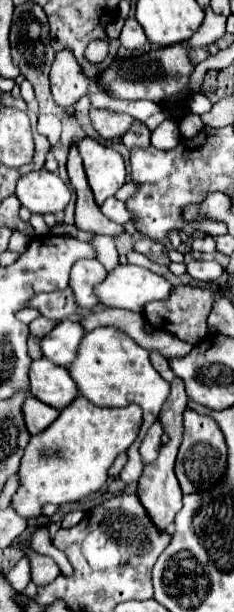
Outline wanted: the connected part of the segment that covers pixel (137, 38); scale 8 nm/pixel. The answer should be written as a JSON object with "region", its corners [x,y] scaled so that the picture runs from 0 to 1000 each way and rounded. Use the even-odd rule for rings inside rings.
{"region":[[[573,28],[538,31],[538,38],[521,44],[521,54],[513,54],[513,70],[538,80],[590,80],[624,70],[624,57],[615,57],[598,38]]]}

